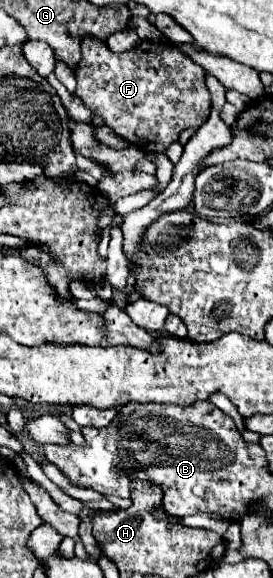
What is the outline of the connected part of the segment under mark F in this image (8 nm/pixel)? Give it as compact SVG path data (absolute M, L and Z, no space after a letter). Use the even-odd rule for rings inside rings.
M84 35L80 47L82 59L76 71L76 95L94 115L100 115L110 129L118 131L122 139L126 139L140 151L164 153L168 145L178 141L184 129L198 129L210 115L210 91L206 87L206 71L172 45L140 41L134 49L126 53L112 53L106 43L94 41L90 35Z

